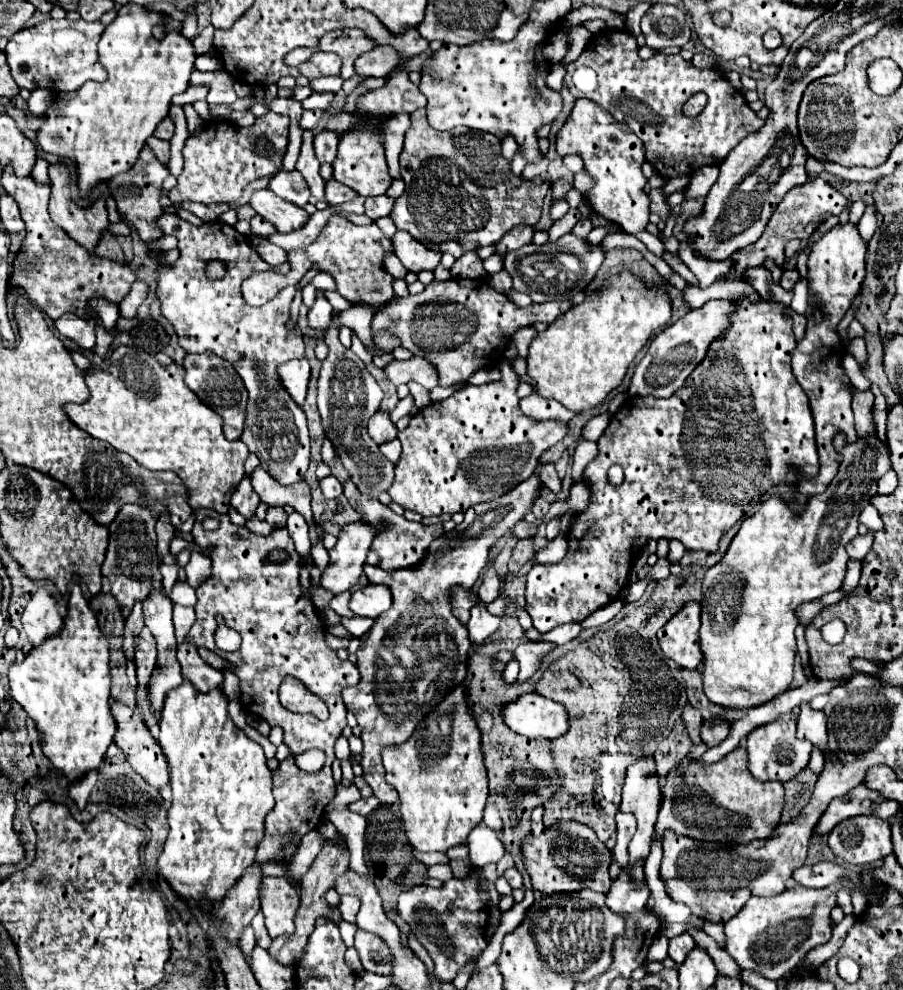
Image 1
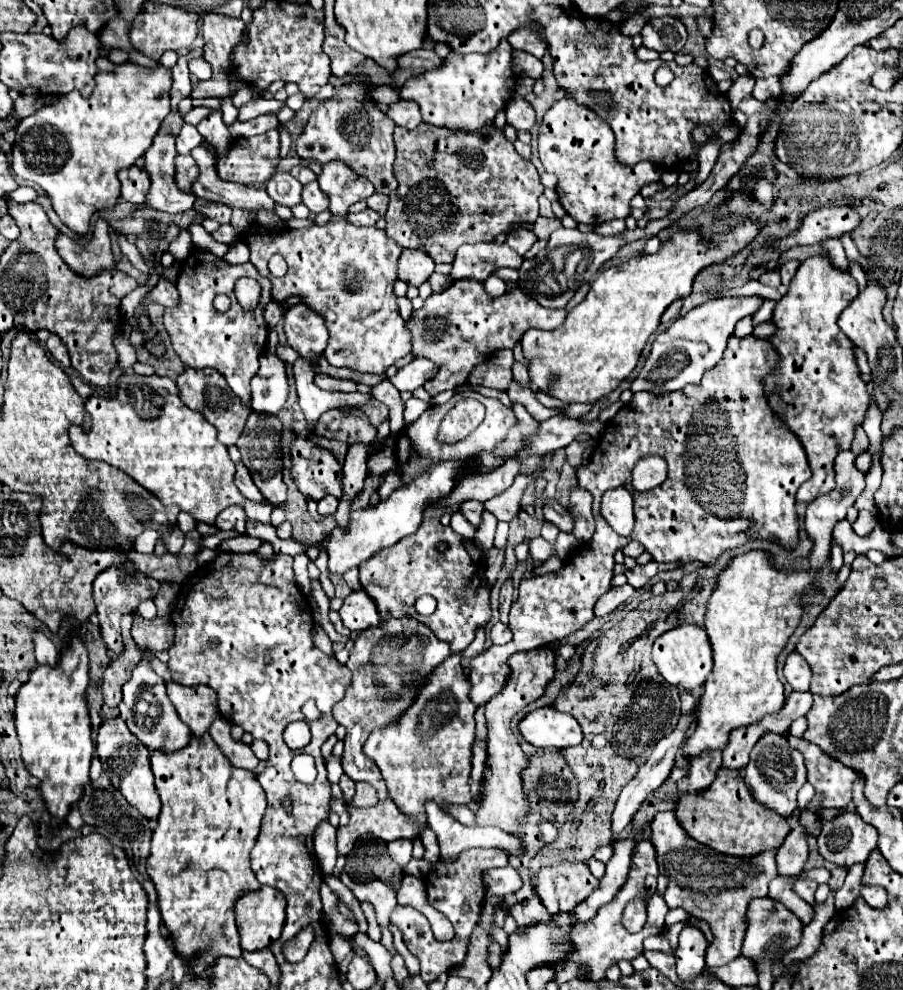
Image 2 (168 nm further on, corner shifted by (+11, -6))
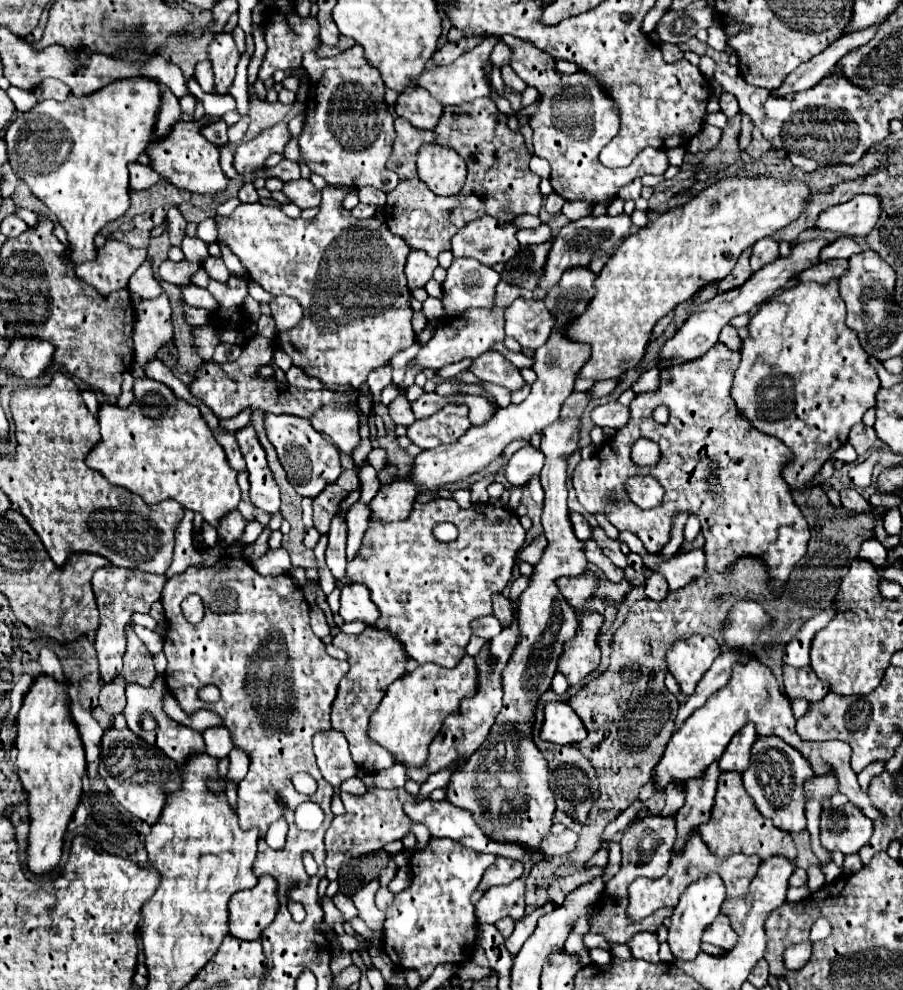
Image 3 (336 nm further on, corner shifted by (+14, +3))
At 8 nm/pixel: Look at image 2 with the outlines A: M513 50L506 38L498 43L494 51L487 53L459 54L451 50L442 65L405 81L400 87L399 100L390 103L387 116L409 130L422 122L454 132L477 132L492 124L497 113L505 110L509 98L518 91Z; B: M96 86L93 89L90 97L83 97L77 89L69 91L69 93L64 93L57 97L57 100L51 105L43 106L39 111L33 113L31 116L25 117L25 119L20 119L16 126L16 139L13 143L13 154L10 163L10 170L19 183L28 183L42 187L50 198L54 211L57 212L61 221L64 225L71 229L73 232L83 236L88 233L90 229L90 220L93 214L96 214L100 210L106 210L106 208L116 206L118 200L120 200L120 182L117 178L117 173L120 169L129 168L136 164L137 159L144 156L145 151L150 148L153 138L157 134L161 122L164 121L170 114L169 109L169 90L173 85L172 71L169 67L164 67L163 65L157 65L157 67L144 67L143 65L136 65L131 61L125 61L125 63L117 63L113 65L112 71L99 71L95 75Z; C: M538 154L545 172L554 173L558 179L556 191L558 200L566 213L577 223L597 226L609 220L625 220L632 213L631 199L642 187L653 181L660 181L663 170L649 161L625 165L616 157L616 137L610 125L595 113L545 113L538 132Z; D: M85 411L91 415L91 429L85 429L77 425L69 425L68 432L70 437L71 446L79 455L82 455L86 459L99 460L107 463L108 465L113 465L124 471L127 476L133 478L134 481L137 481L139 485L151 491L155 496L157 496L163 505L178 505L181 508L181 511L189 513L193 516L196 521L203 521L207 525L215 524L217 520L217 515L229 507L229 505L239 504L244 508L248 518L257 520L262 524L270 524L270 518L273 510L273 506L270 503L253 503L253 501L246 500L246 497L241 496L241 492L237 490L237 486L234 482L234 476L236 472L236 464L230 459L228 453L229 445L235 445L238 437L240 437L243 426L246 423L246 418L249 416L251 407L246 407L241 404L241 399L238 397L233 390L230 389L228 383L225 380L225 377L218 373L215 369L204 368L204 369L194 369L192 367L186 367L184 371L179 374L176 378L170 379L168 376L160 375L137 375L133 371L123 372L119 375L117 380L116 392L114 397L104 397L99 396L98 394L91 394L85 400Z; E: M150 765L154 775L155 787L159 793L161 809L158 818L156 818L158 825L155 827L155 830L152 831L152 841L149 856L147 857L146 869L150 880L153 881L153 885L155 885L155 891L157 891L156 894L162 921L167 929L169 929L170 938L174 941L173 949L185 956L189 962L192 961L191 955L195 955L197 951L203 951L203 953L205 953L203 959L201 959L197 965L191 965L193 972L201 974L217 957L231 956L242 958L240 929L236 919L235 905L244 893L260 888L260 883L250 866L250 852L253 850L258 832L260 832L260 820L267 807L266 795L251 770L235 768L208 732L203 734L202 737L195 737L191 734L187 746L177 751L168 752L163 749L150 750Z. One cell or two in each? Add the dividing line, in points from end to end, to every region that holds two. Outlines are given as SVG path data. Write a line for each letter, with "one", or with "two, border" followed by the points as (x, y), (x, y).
A: two, border (399, 98), (412, 100), (419, 108), (422, 121)
B: one
C: one
D: two, border (176, 380), (179, 398), (204, 417), (215, 430), (215, 437), (227, 447)
E: one

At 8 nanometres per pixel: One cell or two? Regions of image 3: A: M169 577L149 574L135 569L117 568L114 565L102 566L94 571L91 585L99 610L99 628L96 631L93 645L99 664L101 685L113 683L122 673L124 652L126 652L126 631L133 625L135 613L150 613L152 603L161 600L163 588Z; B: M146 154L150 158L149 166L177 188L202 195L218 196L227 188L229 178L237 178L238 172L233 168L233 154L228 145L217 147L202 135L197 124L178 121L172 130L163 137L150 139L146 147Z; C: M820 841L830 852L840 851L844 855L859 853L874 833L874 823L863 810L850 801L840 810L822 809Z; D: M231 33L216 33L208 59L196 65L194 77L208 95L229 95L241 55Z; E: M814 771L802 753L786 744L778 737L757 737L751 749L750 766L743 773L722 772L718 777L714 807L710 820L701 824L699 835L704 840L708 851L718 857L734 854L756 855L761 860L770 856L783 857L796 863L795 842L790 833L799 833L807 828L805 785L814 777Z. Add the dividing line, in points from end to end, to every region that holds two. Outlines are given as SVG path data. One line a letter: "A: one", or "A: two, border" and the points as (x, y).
A: one
B: two, border (219, 147), (220, 167), (229, 177)
C: one
D: two, border (209, 58), (212, 64), (214, 91), (216, 93)
E: two, border (741, 773), (742, 785), (746, 793), (753, 800), (757, 810), (776, 827), (789, 833)

